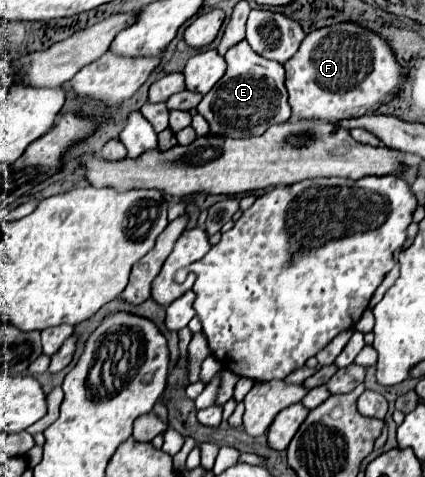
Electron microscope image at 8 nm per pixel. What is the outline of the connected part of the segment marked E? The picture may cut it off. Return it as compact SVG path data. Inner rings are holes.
M247 39L227 49L225 59L227 73L219 79L219 85L213 85L211 93L207 93L197 105L197 111L209 121L211 133L221 137L251 137L261 135L275 123L285 123L291 115L291 109L287 103L287 89L283 85L283 65L255 53Z

